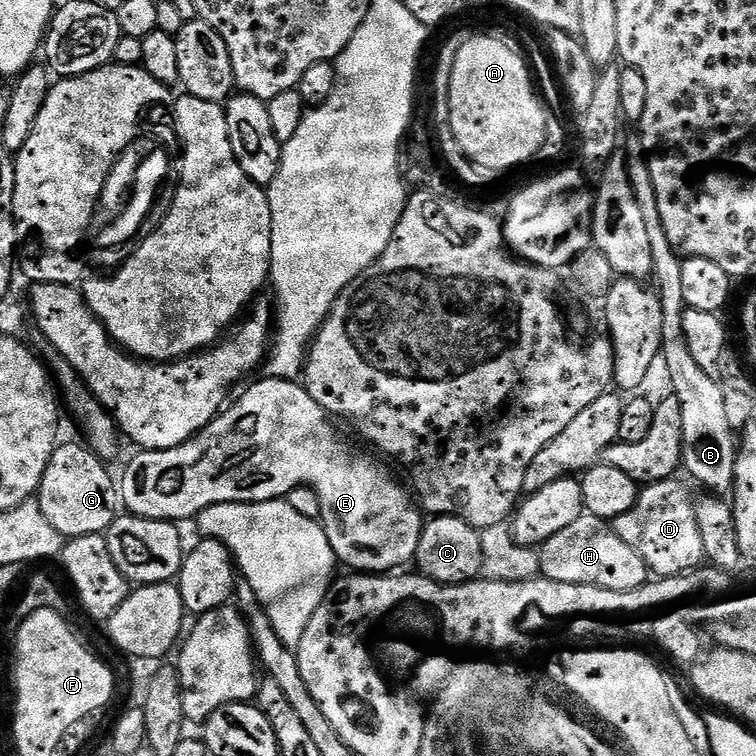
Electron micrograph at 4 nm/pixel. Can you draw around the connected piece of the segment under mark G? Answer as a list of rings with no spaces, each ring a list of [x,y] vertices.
[[[61,443],[57,446],[46,466],[46,474],[42,474],[38,493],[40,509],[42,514],[46,514],[46,522],[50,522],[50,526],[54,526],[54,530],[58,530],[65,538],[85,536],[95,532],[107,533],[109,526],[114,523],[118,515],[118,484],[114,476],[108,473],[108,468],[109,465],[100,460],[91,448],[83,443]]]

